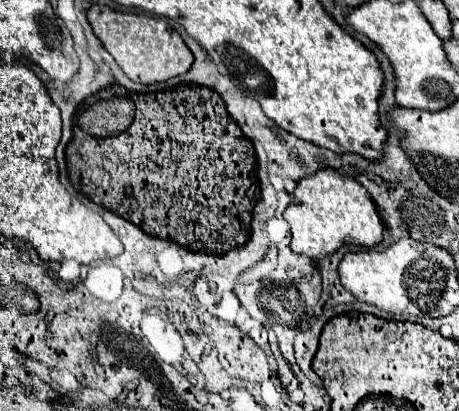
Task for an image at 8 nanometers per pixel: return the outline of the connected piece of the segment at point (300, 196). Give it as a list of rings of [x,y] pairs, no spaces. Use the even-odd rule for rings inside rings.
[[[324,169],[300,179],[298,187],[292,193],[292,203],[284,211],[284,219],[290,223],[292,251],[314,261],[320,255],[330,255],[338,251],[344,243],[374,247],[382,241],[384,231],[384,223],[376,211],[374,201],[368,197],[368,191],[360,183],[332,169]]]

